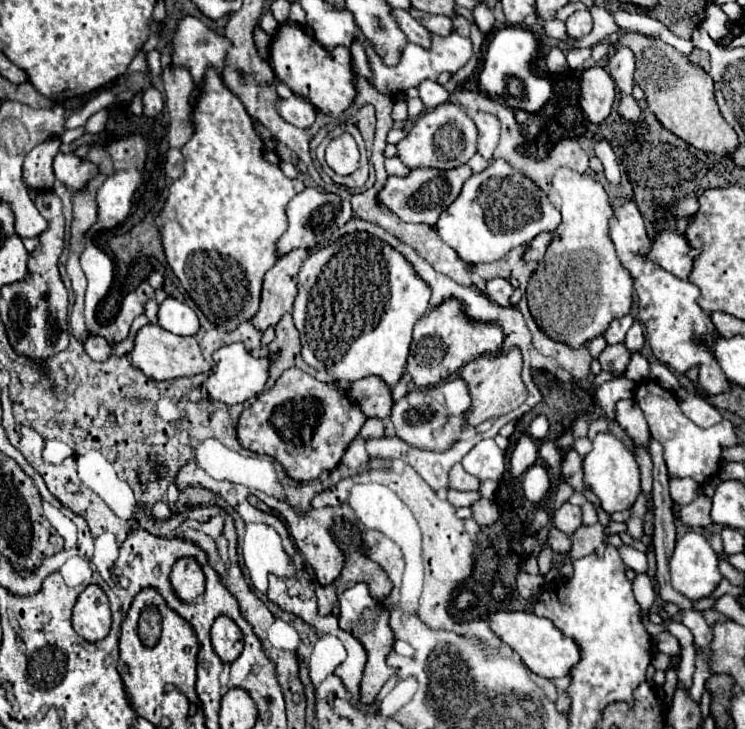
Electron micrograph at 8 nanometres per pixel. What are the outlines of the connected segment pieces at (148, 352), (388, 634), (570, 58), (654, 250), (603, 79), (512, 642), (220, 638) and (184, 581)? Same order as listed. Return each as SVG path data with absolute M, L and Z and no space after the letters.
M146 324L138 332L134 350L128 356L136 368L140 368L146 376L150 376L154 380L172 380L172 378L194 376L194 374L212 370L212 366L204 360L200 348L198 348L198 340L194 336L176 336L176 334L160 328L158 324Z
M364 582L354 584L352 588L344 590L338 600L340 600L340 628L352 632L364 644L364 648L368 652L368 662L364 668L364 678L362 678L362 686L360 686L360 700L362 700L362 704L372 704L372 702L376 702L380 688L396 672L394 668L390 668L386 664L386 658L392 652L394 640L396 640L394 632L390 628L390 622L388 622L390 612L386 610L386 606L382 602L378 602L370 596L368 584L364 584Z
M579 48L572 50L567 53L566 59L569 64L569 68L576 71L581 72L584 70L583 62L590 58L592 49L589 48Z
M664 230L654 236L648 256L666 272L688 280L696 248L690 248L686 238L680 236L676 230Z
M590 68L582 72L580 106L592 124L600 124L612 112L616 96L616 84L612 82L606 68Z
M494 612L488 618L492 630L512 648L520 654L522 662L536 672L538 676L544 678L562 678L568 676L568 672L572 670L572 666L580 660L580 652L578 646L574 644L574 640L566 638L552 620L548 618L540 618L532 612Z
M218 616L212 624L212 646L222 662L234 662L242 652L242 632L228 616Z
M180 558L174 564L172 588L184 602L194 602L204 592L204 572L194 558Z

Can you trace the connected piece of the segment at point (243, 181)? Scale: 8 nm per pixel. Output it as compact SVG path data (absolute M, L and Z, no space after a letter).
M208 74L208 82L204 82L204 90L200 90L192 116L194 136L182 148L186 172L170 186L168 202L156 218L156 224L162 234L166 260L184 290L214 326L230 332L258 312L264 274L278 262L276 242L288 228L286 206L304 190L304 184L286 178L280 166L262 158L264 144L254 130L250 114L216 74Z

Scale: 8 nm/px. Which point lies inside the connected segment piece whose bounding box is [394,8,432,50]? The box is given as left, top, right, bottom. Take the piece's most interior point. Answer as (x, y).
(416, 32)

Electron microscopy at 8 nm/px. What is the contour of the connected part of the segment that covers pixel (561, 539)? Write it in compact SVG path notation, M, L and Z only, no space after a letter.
M554 526L548 530L548 546L554 550L554 552L568 552L570 550L570 538L566 534L560 534Z

